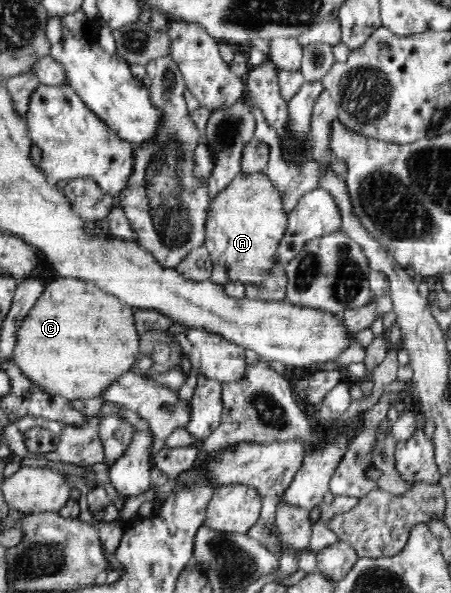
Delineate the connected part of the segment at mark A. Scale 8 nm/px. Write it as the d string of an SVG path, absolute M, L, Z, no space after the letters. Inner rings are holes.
M241 171L229 185L210 201L206 215L204 245L211 256L212 282L219 286L229 282L259 284L269 277L273 265L273 253L287 229L287 217L281 204L281 194L270 177L263 171Z

